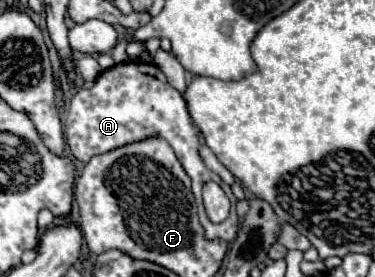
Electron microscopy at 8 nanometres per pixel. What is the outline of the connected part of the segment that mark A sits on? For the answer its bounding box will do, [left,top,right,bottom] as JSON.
[64,61,238,241]

